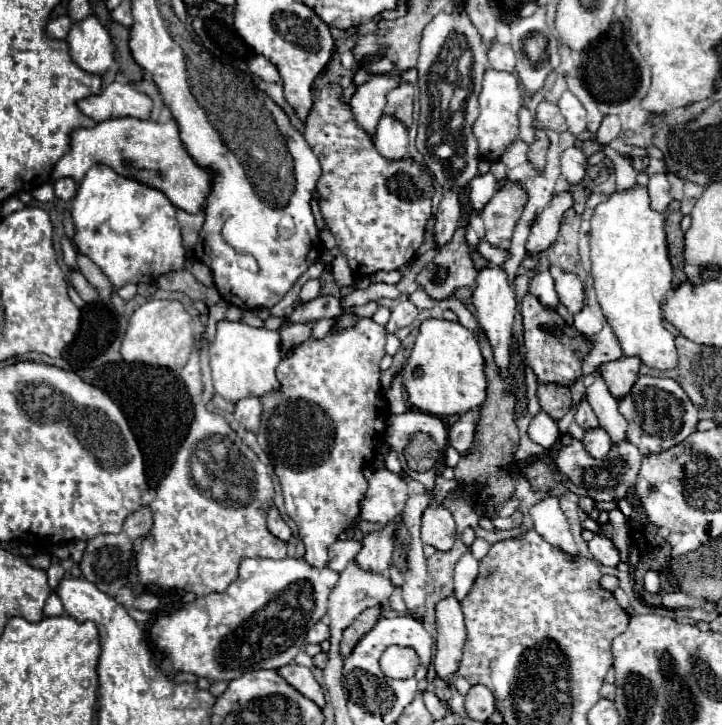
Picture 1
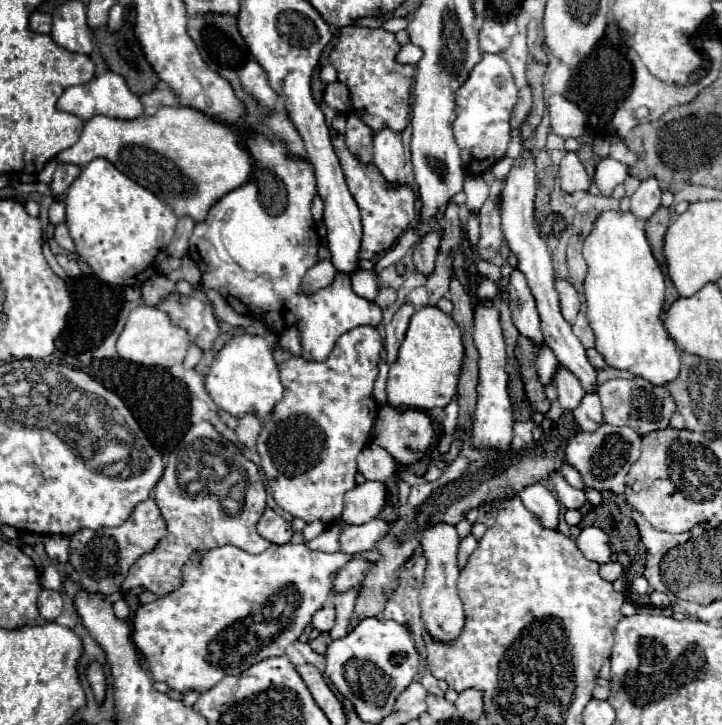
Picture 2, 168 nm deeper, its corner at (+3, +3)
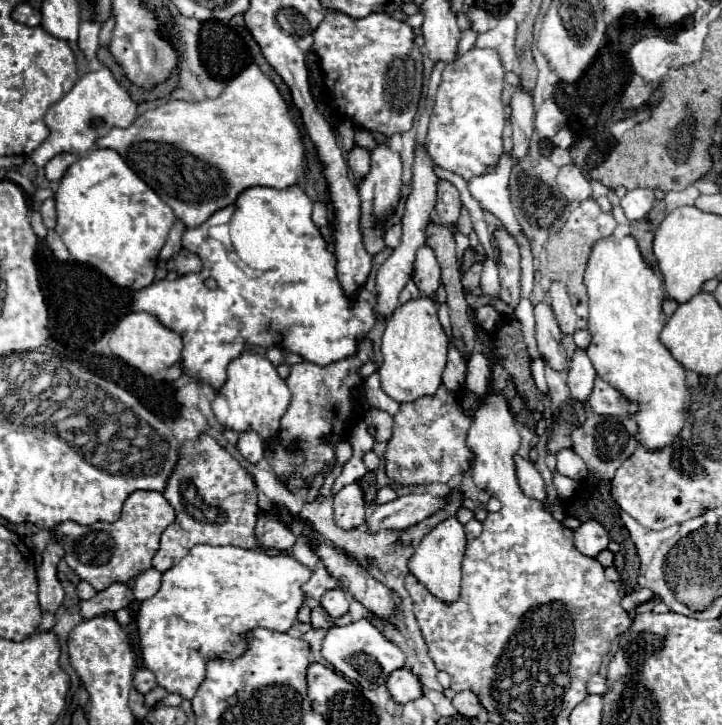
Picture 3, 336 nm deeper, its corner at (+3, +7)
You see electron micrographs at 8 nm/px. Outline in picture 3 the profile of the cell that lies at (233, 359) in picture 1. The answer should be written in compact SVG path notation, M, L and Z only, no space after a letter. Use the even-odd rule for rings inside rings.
M243 351L241 357L231 361L227 369L227 383L215 395L213 413L225 429L233 429L237 433L253 429L265 443L277 443L279 431L281 431L279 421L287 409L289 399L291 399L291 393L285 381L277 375L277 369L273 367L273 363L257 353Z

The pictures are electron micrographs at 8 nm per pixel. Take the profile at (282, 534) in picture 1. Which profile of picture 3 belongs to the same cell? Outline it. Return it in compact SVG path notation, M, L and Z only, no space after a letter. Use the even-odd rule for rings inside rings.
M277 513L259 515L255 537L257 537L257 545L263 549L285 549L285 551L291 551L297 539L293 531L281 523Z

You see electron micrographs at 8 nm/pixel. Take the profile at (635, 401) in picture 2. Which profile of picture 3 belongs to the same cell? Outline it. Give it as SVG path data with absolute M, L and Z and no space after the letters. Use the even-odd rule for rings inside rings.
M601 377L595 379L587 405L597 415L631 415L631 413L635 413L635 405L627 405L627 401L623 401L623 397L619 397L619 391L613 389Z

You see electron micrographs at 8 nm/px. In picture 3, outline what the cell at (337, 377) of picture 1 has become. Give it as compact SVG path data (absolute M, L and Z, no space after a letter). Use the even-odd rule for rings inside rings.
M363 341L359 345L359 353L355 357L347 357L343 361L331 363L327 367L319 367L315 363L303 361L291 367L291 375L287 377L287 387L291 391L291 403L281 419L281 435L279 443L267 445L265 457L273 465L273 469L285 479L291 491L307 489L313 475L319 471L331 471L335 465L333 447L325 441L331 435L341 435L347 431L351 417L351 391L361 383L357 369L371 361L371 341ZM303 457L303 459L297 459ZM307 481L307 485L303 485Z

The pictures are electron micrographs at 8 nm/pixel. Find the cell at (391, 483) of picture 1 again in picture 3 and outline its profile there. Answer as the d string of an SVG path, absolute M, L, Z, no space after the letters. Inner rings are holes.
M357 483L345 485L335 497L333 497L333 517L335 523L341 529L355 529L365 521L367 509L363 501L363 491Z

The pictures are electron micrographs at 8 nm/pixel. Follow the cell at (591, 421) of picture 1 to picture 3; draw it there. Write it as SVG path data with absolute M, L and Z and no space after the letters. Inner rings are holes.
M547 301L535 305L535 339L541 355L553 369L567 369L567 353L561 345L563 333L559 333L555 315Z

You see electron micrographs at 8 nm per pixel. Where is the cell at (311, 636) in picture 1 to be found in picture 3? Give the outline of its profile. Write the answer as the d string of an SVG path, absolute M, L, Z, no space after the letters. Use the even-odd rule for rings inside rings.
M331 589L321 597L321 605L327 609L327 613L335 619L345 613L349 613L349 597L343 593L343 589Z

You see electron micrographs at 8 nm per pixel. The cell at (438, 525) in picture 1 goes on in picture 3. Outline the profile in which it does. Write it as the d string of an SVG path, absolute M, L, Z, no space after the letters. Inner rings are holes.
M449 517L435 525L417 545L413 557L409 559L409 571L435 593L435 597L443 601L455 601L459 597L459 583L461 583L461 561L465 555L465 531L457 517Z

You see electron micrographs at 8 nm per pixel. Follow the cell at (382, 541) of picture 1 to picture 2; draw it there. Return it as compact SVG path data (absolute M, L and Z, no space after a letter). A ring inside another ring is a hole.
M351 559L347 561L347 565L335 575L335 593L339 591L347 591L355 585L361 585L363 577L365 577L365 571L369 569L369 561L367 559Z

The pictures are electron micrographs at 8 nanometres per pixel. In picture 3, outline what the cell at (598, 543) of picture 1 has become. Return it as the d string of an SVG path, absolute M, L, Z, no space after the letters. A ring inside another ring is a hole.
M585 521L579 529L575 529L575 547L587 557L597 557L599 551L607 549L609 535L597 521Z

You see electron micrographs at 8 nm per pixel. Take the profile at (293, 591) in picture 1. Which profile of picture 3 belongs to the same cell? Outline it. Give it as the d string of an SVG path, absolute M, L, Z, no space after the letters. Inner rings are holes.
M195 545L177 565L163 573L161 589L151 599L145 599L139 607L137 629L145 667L153 671L157 683L167 693L177 693L183 699L191 699L205 677L205 665L209 659L231 659L243 653L243 633L255 627L289 631L289 627L297 621L299 607L305 603L301 585L311 577L311 573L313 571L301 565L293 555L271 557L255 549Z

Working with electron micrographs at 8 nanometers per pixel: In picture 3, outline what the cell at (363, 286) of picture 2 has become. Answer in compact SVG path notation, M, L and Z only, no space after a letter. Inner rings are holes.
M401 223L387 227L387 231L385 231L385 243L387 243L387 247L393 249L393 247L401 241L401 235L403 235L403 231L401 231Z

